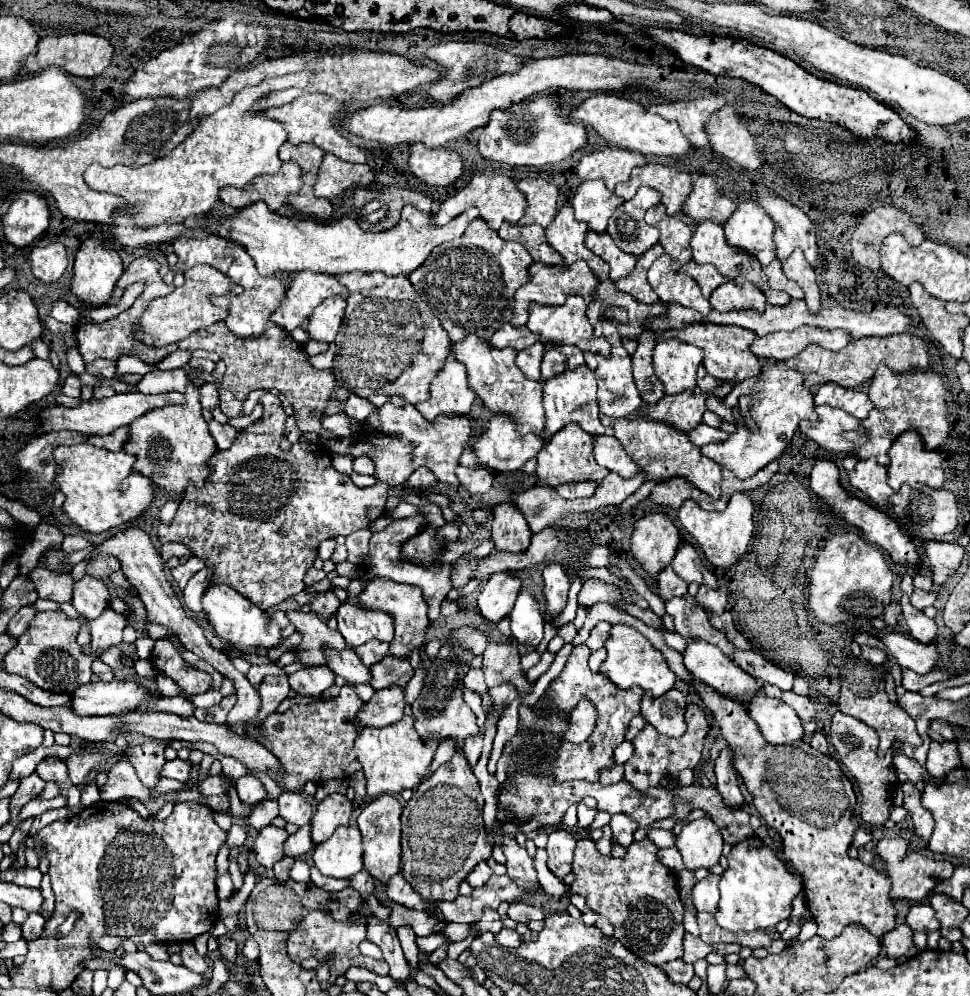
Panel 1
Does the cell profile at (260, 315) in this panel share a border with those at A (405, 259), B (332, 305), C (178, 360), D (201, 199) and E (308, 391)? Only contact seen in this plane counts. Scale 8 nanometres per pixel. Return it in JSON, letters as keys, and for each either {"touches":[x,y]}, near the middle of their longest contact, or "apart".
{"A":{"touches":[252,259]},"B":"apart","C":"apart","D":"apart","E":{"touches":[244,336]}}

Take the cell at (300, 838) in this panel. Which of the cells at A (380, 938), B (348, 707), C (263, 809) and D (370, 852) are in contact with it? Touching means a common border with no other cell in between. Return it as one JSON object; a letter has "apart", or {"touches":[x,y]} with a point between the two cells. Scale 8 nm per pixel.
{"A":"apart","B":"apart","C":"apart","D":"apart"}

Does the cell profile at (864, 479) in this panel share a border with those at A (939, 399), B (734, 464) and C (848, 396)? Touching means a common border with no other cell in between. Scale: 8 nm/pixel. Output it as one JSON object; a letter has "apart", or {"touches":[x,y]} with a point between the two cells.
{"A":{"touches":[875,459]},"B":"apart","C":"apart"}

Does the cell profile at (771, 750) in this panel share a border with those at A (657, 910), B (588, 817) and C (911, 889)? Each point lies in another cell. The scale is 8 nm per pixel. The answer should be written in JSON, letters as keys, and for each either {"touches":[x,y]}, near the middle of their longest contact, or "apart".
{"A":"apart","B":"apart","C":{"touches":[891,884]}}

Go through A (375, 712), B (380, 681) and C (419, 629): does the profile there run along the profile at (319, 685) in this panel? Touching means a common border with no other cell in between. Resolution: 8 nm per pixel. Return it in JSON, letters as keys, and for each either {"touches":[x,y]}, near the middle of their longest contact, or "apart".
{"A":"apart","B":"apart","C":"apart"}

